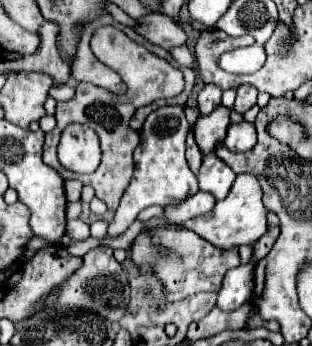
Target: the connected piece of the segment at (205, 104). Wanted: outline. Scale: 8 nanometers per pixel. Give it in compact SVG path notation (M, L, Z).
M206 85L200 95L198 95L198 109L202 115L208 115L210 111L214 111L218 105L220 105L220 95L222 95L222 89L218 85Z

